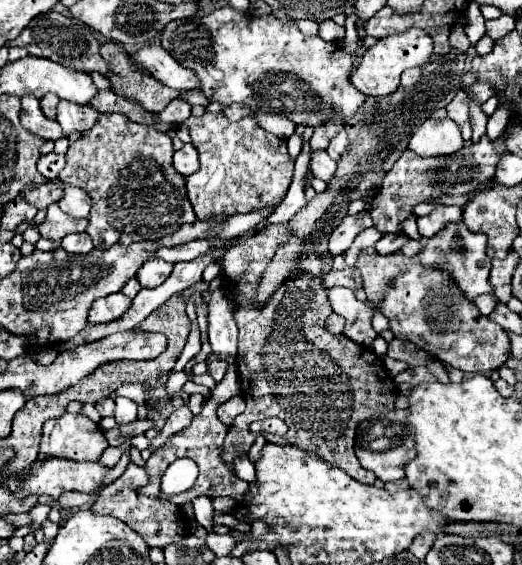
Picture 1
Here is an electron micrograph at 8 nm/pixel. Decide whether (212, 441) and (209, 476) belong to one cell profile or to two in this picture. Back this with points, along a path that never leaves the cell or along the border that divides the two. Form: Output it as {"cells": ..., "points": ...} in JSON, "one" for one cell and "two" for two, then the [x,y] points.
{"cells":"one","points":[[208,459]]}

